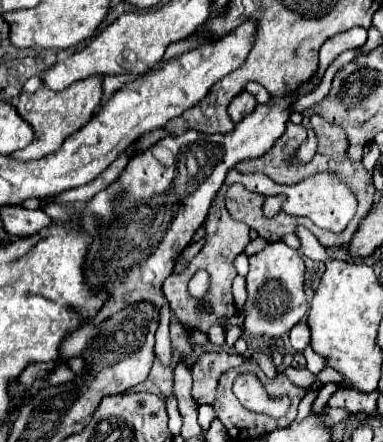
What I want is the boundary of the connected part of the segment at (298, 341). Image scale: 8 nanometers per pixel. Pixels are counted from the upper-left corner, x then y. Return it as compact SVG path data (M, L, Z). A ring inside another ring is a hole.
M298 322L292 330L290 330L290 344L296 352L302 352L308 344L310 344L310 328L306 322Z

